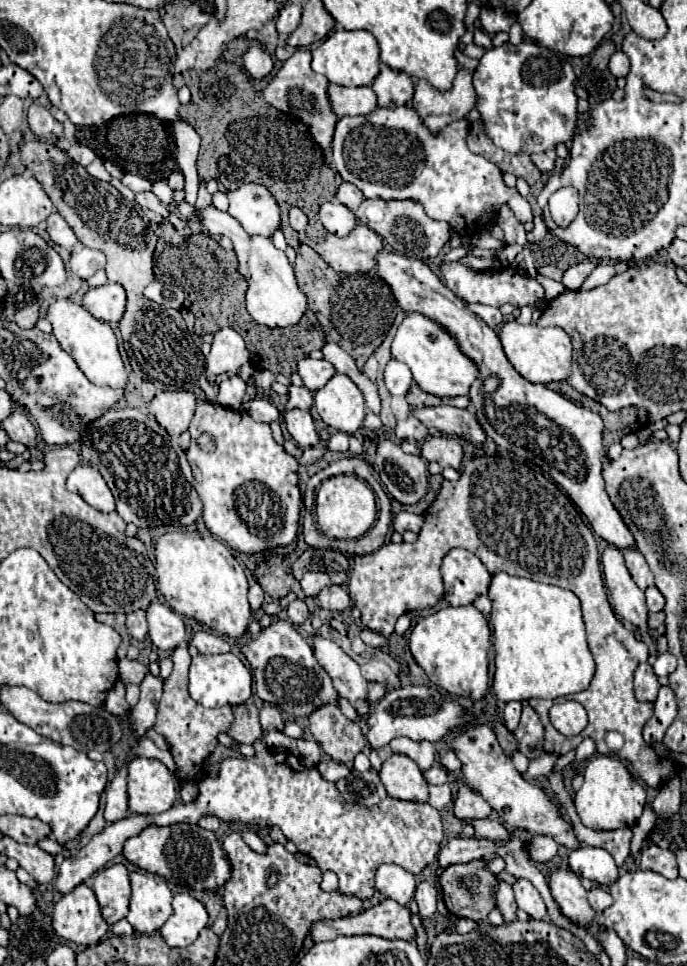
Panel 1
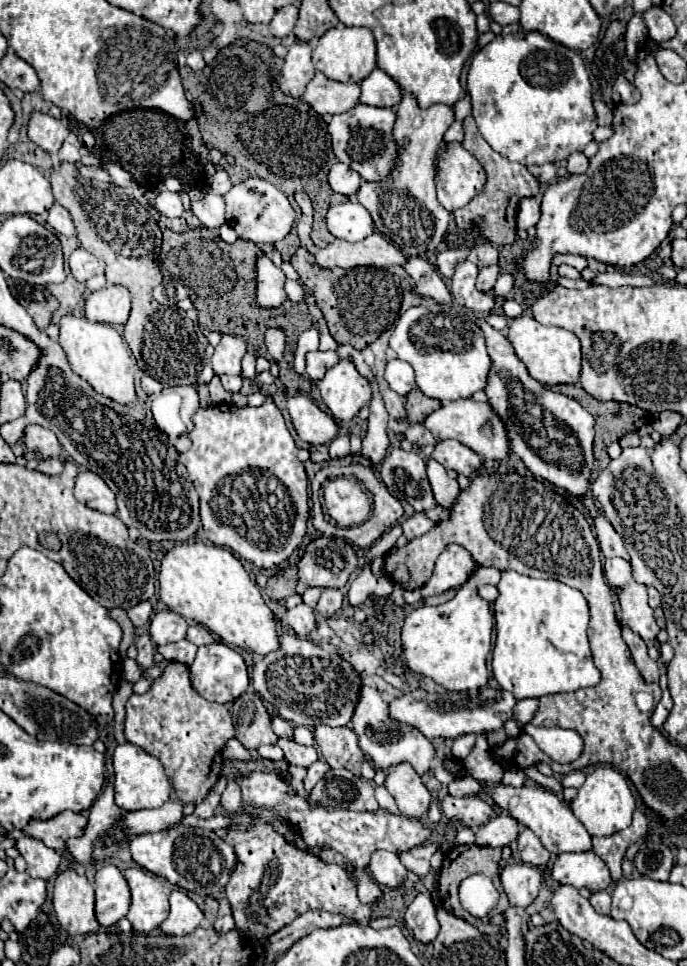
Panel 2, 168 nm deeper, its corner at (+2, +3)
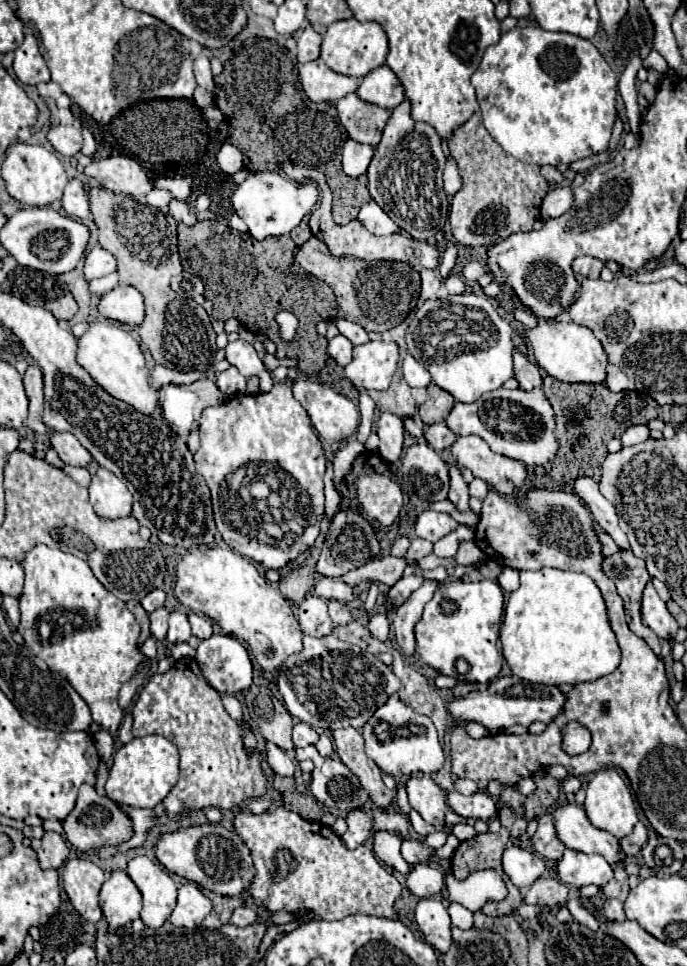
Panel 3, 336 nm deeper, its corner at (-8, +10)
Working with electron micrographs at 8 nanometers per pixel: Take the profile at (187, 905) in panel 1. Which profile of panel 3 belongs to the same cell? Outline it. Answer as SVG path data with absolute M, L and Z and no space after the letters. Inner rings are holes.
M189 883L179 889L177 907L173 909L169 921L175 927L193 929L201 925L201 921L211 913L211 909L211 901L201 893L201 889L195 883Z

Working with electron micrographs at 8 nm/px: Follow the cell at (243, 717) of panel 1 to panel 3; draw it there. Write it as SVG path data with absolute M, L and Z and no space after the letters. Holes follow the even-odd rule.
M253 685L247 691L245 705L249 711L249 721L263 733L269 743L275 743L283 751L295 749L291 741L293 717L265 685Z

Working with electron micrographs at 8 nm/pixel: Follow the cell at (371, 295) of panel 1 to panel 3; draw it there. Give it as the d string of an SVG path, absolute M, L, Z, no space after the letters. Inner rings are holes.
M311 237L307 243L299 247L295 263L307 273L325 281L329 287L333 287L343 317L363 325L367 331L383 333L397 327L415 309L419 299L421 279L419 273L407 263L397 261L367 263L363 259L353 257L333 257L327 245L317 237Z

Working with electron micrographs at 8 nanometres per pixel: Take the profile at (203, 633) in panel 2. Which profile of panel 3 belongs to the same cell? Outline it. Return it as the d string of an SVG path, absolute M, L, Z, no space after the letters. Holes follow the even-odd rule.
M189 613L189 623L191 623L191 629L193 629L193 635L197 635L199 639L209 639L213 635L213 629L211 629L211 621L205 619L205 617L199 617L195 613Z

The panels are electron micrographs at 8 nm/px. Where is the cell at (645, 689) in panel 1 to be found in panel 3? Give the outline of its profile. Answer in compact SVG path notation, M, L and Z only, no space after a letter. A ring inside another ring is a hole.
M621 549L615 555L603 559L603 573L615 583L619 595L625 599L629 629L641 639L645 639L645 643L655 651L655 655L661 657L659 637L641 621L641 597L645 585L651 579L643 559L635 557L631 549Z

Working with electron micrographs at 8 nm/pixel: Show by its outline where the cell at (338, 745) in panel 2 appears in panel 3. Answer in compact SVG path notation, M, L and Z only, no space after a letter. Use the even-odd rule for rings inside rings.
M347 727L347 729L333 731L333 737L335 737L337 755L363 783L363 789L367 789L373 807L389 809L395 795L393 795L393 791L389 791L385 787L385 783L381 779L381 769L365 755L361 733L353 727Z

